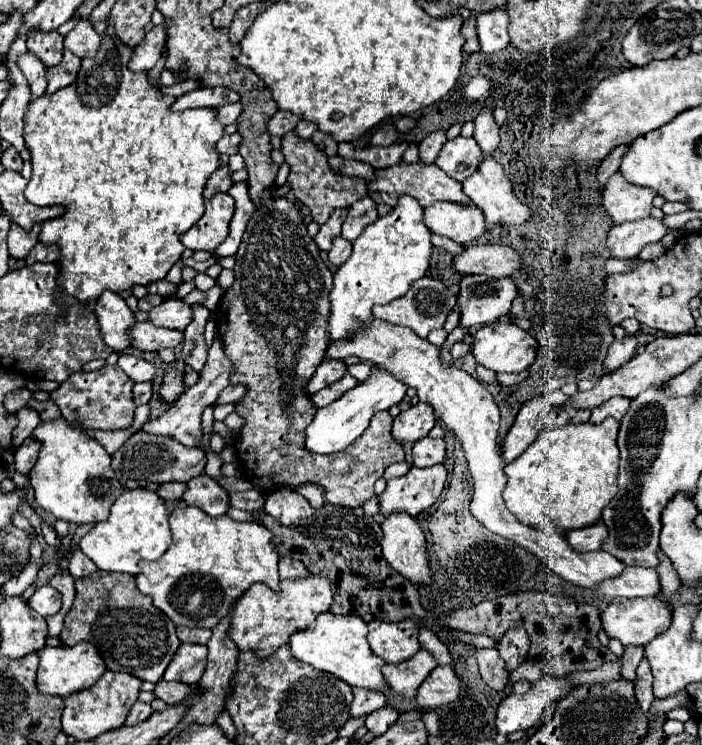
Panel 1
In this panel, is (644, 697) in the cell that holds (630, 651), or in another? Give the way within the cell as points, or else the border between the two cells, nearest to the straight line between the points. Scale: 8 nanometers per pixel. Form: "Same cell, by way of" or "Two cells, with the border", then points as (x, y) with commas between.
Two cells, with the border (634, 681), (636, 680), (637, 668), (639, 667), (641, 660), (644, 659)

